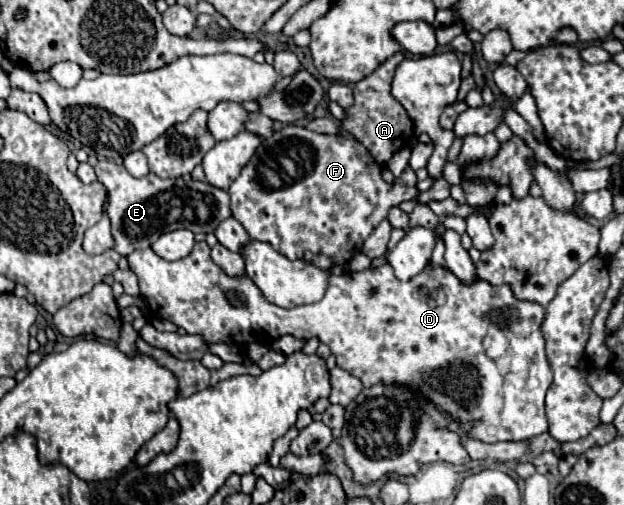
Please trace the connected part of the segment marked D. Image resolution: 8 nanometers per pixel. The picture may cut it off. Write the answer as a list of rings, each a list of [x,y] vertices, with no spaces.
[[[197,242],[189,256],[175,262],[159,258],[151,248],[137,250],[129,254],[129,266],[139,276],[139,288],[149,302],[151,314],[161,320],[171,320],[175,326],[185,328],[187,334],[199,334],[207,344],[235,344],[245,348],[251,342],[271,344],[285,334],[301,340],[317,336],[331,348],[337,366],[359,378],[363,386],[369,388],[377,382],[405,384],[425,392],[439,410],[449,412],[457,420],[479,420],[481,424],[469,432],[475,440],[529,440],[547,432],[545,392],[553,382],[553,372],[545,356],[545,338],[541,334],[545,308],[541,304],[517,300],[513,292],[509,292],[509,286],[493,288],[483,280],[467,286],[447,268],[435,268],[433,264],[413,280],[401,282],[393,274],[393,268],[385,264],[373,270],[349,270],[341,276],[331,276],[323,300],[283,310],[269,304],[249,276],[229,278],[221,272],[211,260],[207,242]]]

